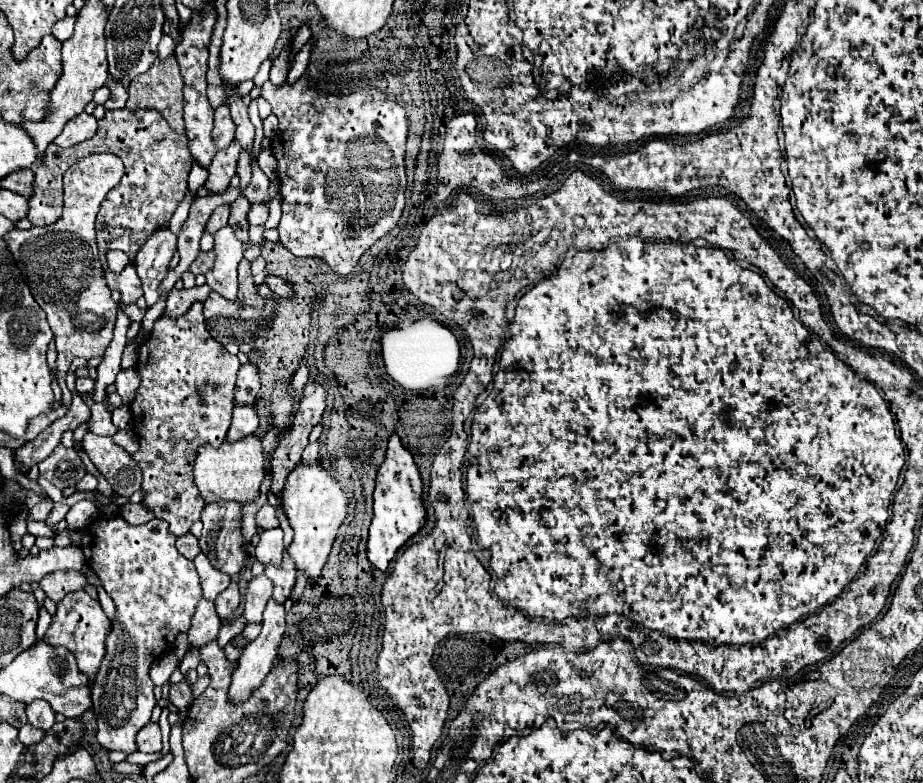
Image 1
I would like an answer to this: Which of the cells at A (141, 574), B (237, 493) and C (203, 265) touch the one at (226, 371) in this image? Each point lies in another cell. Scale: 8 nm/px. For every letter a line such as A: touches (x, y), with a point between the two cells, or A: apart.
A: touches (168, 526)
B: touches (193, 468)
C: apart

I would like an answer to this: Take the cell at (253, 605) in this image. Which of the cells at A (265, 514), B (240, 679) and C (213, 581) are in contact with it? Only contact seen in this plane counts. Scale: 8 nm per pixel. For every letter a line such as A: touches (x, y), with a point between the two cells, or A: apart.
A: apart
B: touches (264, 609)
C: apart

